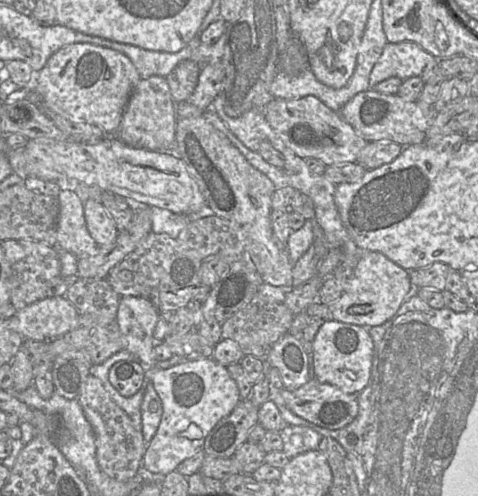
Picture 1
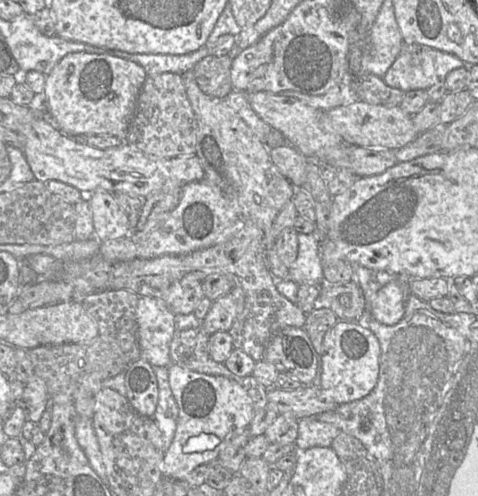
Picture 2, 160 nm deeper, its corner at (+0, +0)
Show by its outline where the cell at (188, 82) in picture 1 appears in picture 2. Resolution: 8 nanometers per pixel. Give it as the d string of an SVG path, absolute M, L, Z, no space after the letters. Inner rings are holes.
M232 49L223 56L208 54L194 65L192 71L202 92L211 97L225 98L233 90L231 66L234 57Z

